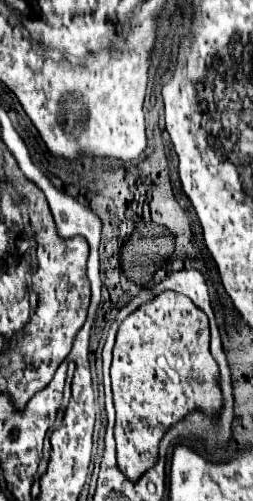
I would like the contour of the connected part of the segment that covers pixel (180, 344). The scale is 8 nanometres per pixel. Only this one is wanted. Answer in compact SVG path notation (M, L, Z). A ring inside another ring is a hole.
M165 291L121 323L112 353L111 385L117 409L117 463L131 481L153 467L159 441L173 423L193 409L209 415L221 411L217 379L217 363L209 353L209 321L189 297Z

